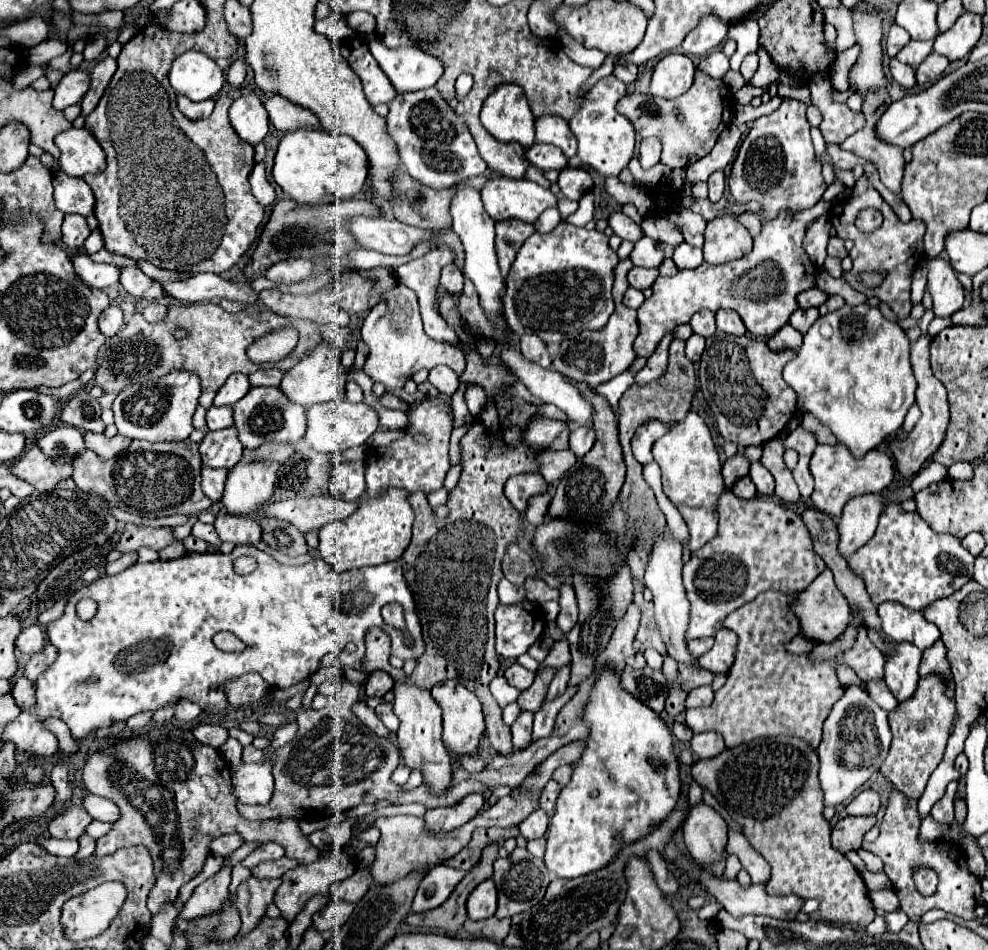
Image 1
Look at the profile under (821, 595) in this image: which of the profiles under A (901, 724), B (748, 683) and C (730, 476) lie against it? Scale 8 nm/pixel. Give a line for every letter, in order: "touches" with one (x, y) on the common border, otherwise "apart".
A: apart
B: touches (794, 614)
C: apart

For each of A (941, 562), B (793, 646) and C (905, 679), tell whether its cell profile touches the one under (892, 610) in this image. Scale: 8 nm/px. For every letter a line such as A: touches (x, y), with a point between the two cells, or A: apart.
A: touches (900, 604)
B: apart
C: touches (902, 641)

